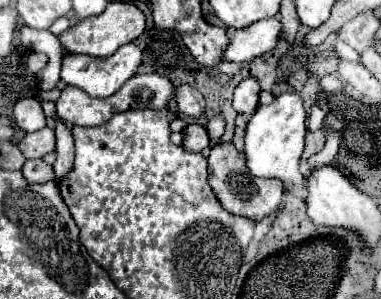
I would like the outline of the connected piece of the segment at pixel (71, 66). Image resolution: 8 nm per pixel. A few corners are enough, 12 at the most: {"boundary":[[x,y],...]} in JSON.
{"boundary":[[141,50],[65,54],[61,80],[109,98],[137,72]]}

